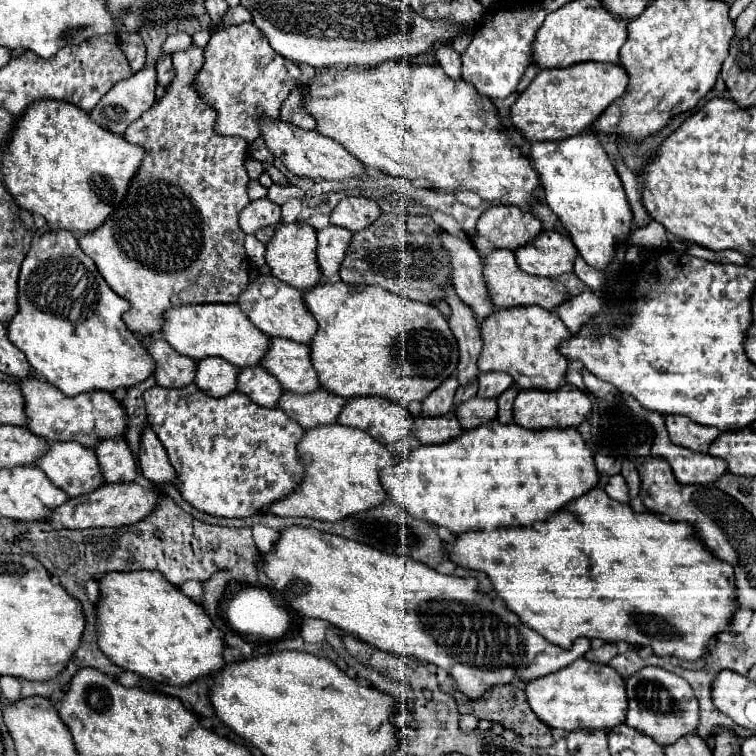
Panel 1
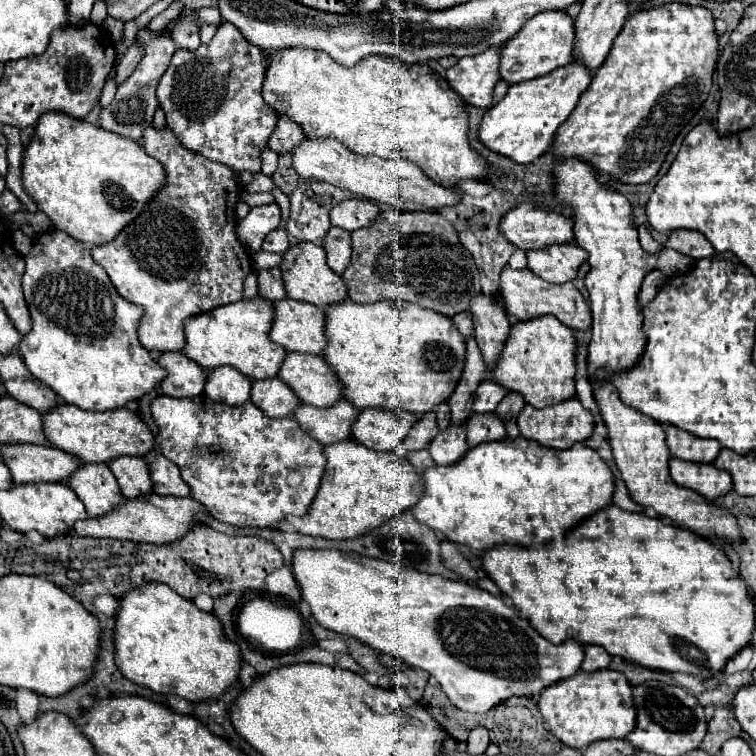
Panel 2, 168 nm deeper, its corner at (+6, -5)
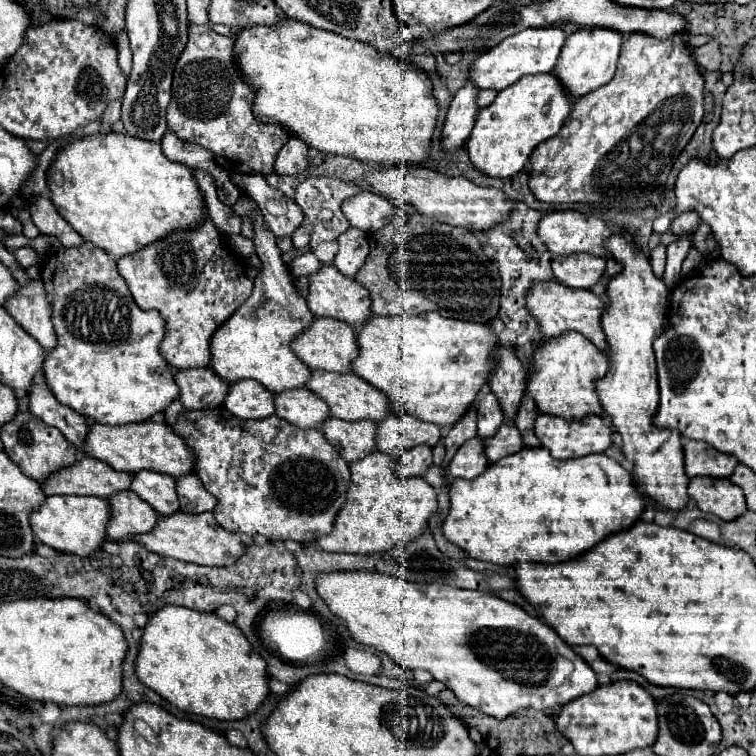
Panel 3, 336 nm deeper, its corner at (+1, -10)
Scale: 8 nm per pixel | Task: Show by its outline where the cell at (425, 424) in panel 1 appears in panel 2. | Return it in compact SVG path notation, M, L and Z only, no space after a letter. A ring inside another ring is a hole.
M451 423L445 431L439 431L439 435L427 447L427 451L431 453L431 457L435 459L437 465L457 461L457 457L461 457L461 453L465 453L465 449L469 449L469 445L465 441L465 427L455 425L455 423Z

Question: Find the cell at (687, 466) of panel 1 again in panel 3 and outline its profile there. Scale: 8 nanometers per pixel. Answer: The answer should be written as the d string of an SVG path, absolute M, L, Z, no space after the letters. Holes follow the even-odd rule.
M692 478L688 494L702 512L710 512L726 522L736 520L746 512L742 488L728 478Z

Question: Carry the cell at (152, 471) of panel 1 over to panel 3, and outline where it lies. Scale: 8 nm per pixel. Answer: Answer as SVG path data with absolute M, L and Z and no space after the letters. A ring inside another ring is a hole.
M196 474L178 478L178 496L182 502L182 512L190 514L212 512L218 504L218 500L204 488L204 484Z

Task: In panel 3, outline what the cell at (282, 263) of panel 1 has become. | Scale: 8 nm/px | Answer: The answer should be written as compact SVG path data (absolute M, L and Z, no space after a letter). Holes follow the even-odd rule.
M322 266L316 274L310 276L310 296L308 296L308 308L312 310L314 316L318 318L334 318L342 320L350 326L362 326L366 318L372 316L370 310L370 292L360 286L356 280L342 276L334 266Z

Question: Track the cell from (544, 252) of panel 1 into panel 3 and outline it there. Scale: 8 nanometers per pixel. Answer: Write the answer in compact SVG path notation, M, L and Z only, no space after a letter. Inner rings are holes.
M568 254L554 256L552 270L558 282L568 284L570 288L592 288L604 276L606 260L594 254Z

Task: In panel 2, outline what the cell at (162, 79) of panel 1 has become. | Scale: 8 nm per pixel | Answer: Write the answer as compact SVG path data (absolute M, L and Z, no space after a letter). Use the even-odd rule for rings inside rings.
M231 23L219 25L215 37L207 45L199 45L197 51L175 51L167 71L159 79L157 99L167 115L167 125L177 133L181 143L187 145L187 149L199 151L207 159L231 167L235 173L257 173L261 169L259 153L267 145L269 133L279 117L261 95L267 67L269 59L265 51L251 45L237 27L233 29Z

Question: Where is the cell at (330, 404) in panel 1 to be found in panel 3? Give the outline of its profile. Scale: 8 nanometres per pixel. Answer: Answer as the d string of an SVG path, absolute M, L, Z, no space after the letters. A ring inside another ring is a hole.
M328 418L322 424L322 432L326 434L328 442L338 446L346 462L356 462L372 452L378 452L376 430L378 424L372 420L346 422L340 418Z

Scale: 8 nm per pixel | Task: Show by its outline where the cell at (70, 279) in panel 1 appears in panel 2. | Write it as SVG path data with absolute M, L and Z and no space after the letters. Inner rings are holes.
M47 231L47 233L41 233L37 235L37 239L33 241L33 247L31 251L25 255L25 273L23 273L23 293L25 293L25 301L27 301L27 307L29 307L29 313L31 313L31 321L33 321L33 327L27 335L23 335L17 351L23 359L23 363L27 365L27 369L39 379L43 381L47 387L51 387L59 397L61 401L69 403L69 405L77 405L85 411L107 411L107 409L117 409L117 407L123 407L127 401L135 401L139 397L143 397L147 391L151 391L157 383L161 383L165 379L165 371L159 367L159 363L151 357L151 353L147 349L141 347L141 343L137 341L137 321L141 319L141 307L125 301L117 291L115 287L111 285L107 273L91 259L91 253L89 253L89 247L73 237L69 237L67 233L63 231Z

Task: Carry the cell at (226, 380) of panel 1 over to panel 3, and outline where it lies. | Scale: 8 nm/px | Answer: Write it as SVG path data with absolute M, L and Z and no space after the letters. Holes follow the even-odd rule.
M240 380L230 384L230 392L224 400L224 406L236 418L244 418L244 420L250 420L250 418L260 420L276 412L274 394L256 380Z

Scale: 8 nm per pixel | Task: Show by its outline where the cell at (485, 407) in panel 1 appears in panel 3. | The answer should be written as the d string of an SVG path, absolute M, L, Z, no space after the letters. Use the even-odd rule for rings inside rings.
M502 424L502 430L498 430L494 438L486 440L486 456L490 464L498 462L504 456L516 454L522 448L524 448L524 440L514 424Z

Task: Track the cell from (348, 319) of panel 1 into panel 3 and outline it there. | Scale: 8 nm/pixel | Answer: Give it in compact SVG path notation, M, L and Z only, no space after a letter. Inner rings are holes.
M428 312L424 316L372 316L358 332L358 346L360 356L352 362L354 374L382 390L390 398L394 412L412 414L418 420L452 428L472 404L476 404L478 392L494 372L494 348L498 346L498 336L486 324L452 320L438 312Z

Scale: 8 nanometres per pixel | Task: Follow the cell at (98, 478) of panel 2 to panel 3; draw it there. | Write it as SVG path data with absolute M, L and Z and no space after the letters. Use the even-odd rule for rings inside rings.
M132 490L114 494L114 498L108 500L112 504L112 518L106 530L112 540L128 542L138 534L150 532L160 520L160 514Z

